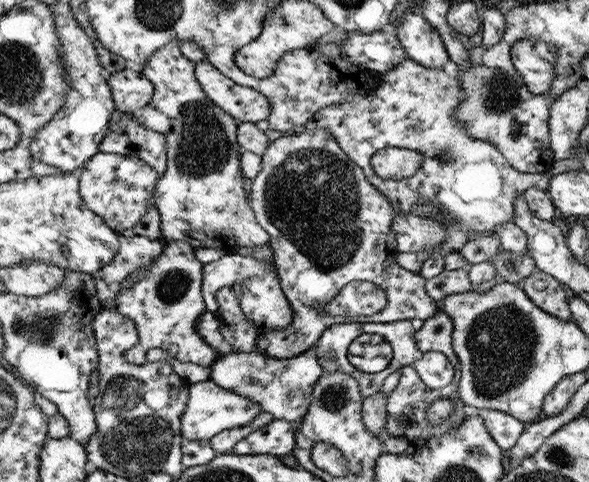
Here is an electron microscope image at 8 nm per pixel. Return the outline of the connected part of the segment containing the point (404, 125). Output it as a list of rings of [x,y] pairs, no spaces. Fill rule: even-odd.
[[[410,57],[383,75],[383,81],[374,93],[347,96],[345,102],[323,108],[309,122],[308,128],[327,128],[343,151],[365,171],[371,185],[391,201],[391,207],[401,216],[411,213],[445,226],[447,236],[443,242],[417,253],[421,264],[437,251],[459,252],[479,233],[495,233],[499,225],[515,222],[515,199],[523,196],[527,189],[537,187],[547,193],[552,177],[550,172],[521,173],[496,146],[471,139],[463,123],[457,123],[455,114],[459,102],[465,98],[457,77],[447,75],[443,69],[429,69]],[[385,148],[419,150],[423,154],[419,171],[401,181],[381,179],[374,171],[373,157]],[[433,201],[435,205],[443,205],[441,209],[455,222],[449,220],[447,226],[447,222],[435,218],[435,212],[424,207]]]

